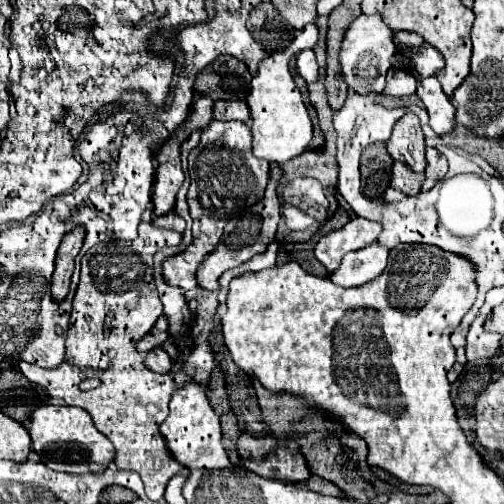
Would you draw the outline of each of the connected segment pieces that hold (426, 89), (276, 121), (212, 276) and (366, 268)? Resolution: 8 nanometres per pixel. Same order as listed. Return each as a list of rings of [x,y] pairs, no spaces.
[[[428,77],[418,83],[418,97],[422,99],[428,115],[430,115],[430,127],[442,135],[454,129],[454,105],[450,103],[448,95],[444,95],[440,83],[436,77]]]
[[[290,51],[274,53],[268,59],[260,61],[258,75],[250,83],[248,107],[252,113],[252,135],[254,135],[254,155],[266,161],[290,161],[308,151],[308,145],[314,137],[310,115],[302,103],[300,91],[290,73]]]
[[[270,163],[270,179],[268,179],[268,187],[266,187],[266,193],[260,201],[256,201],[252,207],[248,207],[244,213],[240,213],[240,217],[232,219],[226,229],[224,229],[224,235],[222,235],[222,241],[218,245],[218,249],[214,249],[206,259],[204,263],[200,265],[198,269],[198,281],[200,281],[200,287],[208,289],[208,291],[216,291],[220,285],[218,285],[218,277],[226,271],[226,269],[232,269],[232,267],[238,267],[242,265],[244,261],[252,259],[256,253],[262,253],[266,251],[268,243],[274,241],[274,233],[278,229],[278,223],[280,223],[280,201],[278,201],[278,195],[276,195],[276,187],[282,179],[282,167],[278,163]]]
[[[370,245],[344,255],[340,267],[330,273],[332,283],[342,287],[360,287],[374,281],[386,267],[388,249],[382,245]]]

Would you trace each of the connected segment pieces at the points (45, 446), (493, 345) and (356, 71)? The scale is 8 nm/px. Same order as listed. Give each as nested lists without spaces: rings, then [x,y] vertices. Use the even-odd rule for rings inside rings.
[[[44,405],[32,413],[32,447],[40,455],[42,463],[54,471],[84,475],[84,473],[104,473],[116,459],[116,449],[112,441],[100,433],[88,411],[82,407],[56,407]]]
[[[476,317],[474,323],[470,325],[468,331],[468,343],[466,343],[466,357],[468,361],[474,359],[488,359],[492,355],[496,355],[496,351],[500,349],[500,339],[496,339],[496,333],[488,333],[482,329],[486,317]]]
[[[380,13],[360,15],[348,27],[340,49],[340,65],[342,65],[342,75],[352,91],[366,95],[370,91],[380,93],[384,89],[384,77],[386,71],[392,67],[392,57],[396,51],[392,37],[394,31],[384,23],[384,17]]]

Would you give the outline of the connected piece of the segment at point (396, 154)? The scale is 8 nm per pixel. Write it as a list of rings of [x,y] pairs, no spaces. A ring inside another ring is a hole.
[[[406,113],[392,131],[392,137],[386,143],[386,149],[394,161],[406,163],[414,173],[424,173],[424,133],[420,121],[414,113]]]

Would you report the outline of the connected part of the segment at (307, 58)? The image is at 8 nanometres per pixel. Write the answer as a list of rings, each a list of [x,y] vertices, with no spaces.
[[[302,51],[296,59],[298,65],[298,73],[306,79],[306,83],[316,83],[318,81],[318,63],[316,63],[316,55],[314,51]]]

